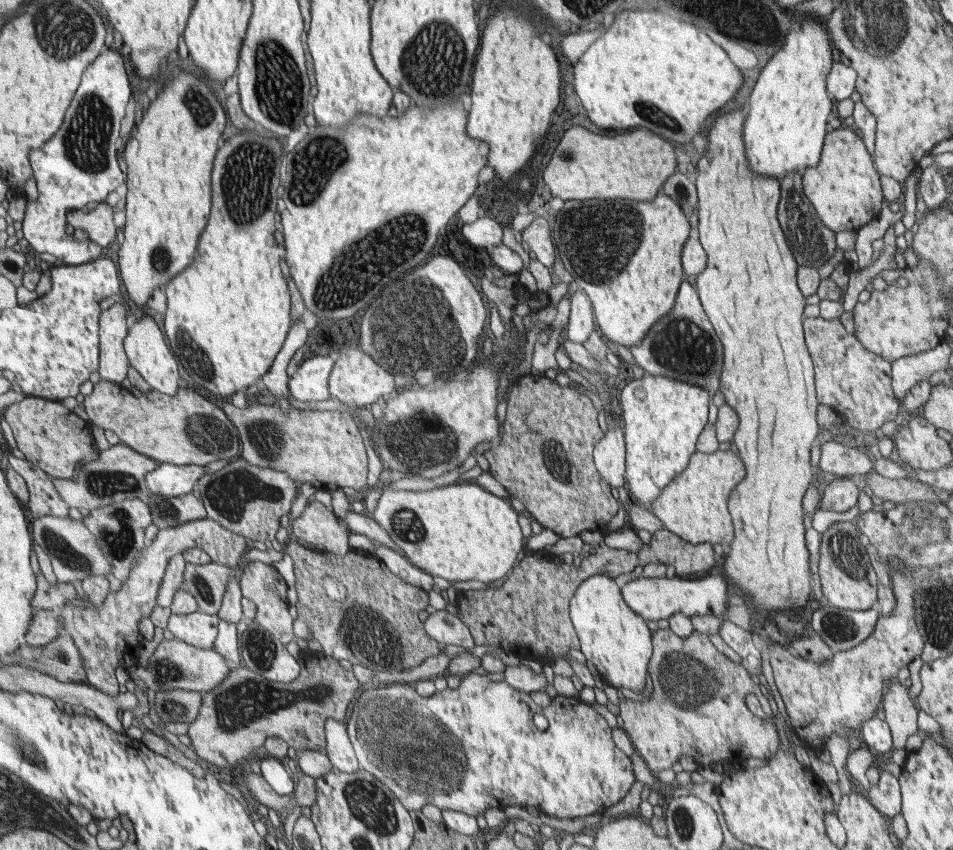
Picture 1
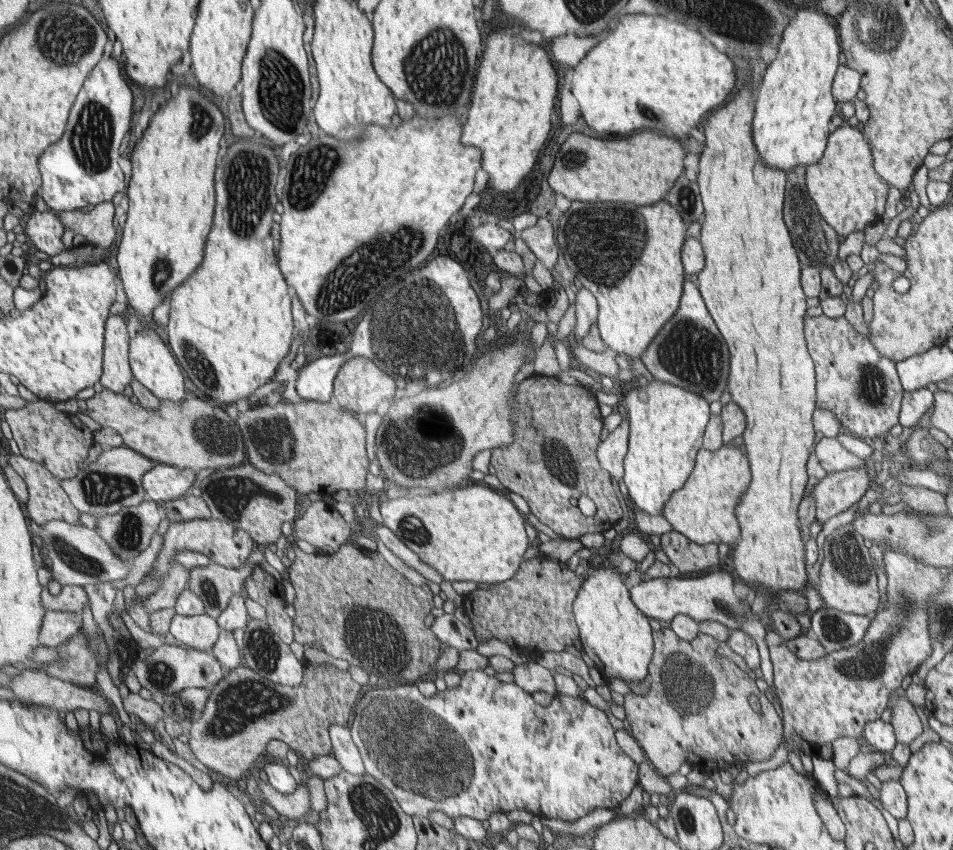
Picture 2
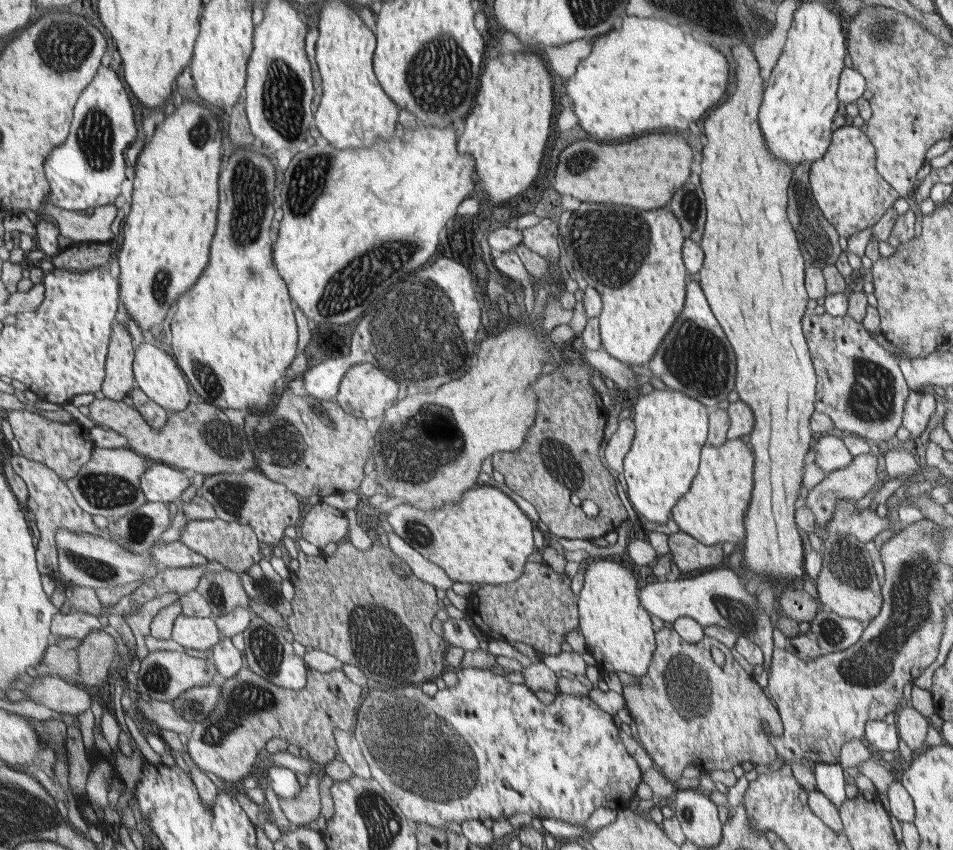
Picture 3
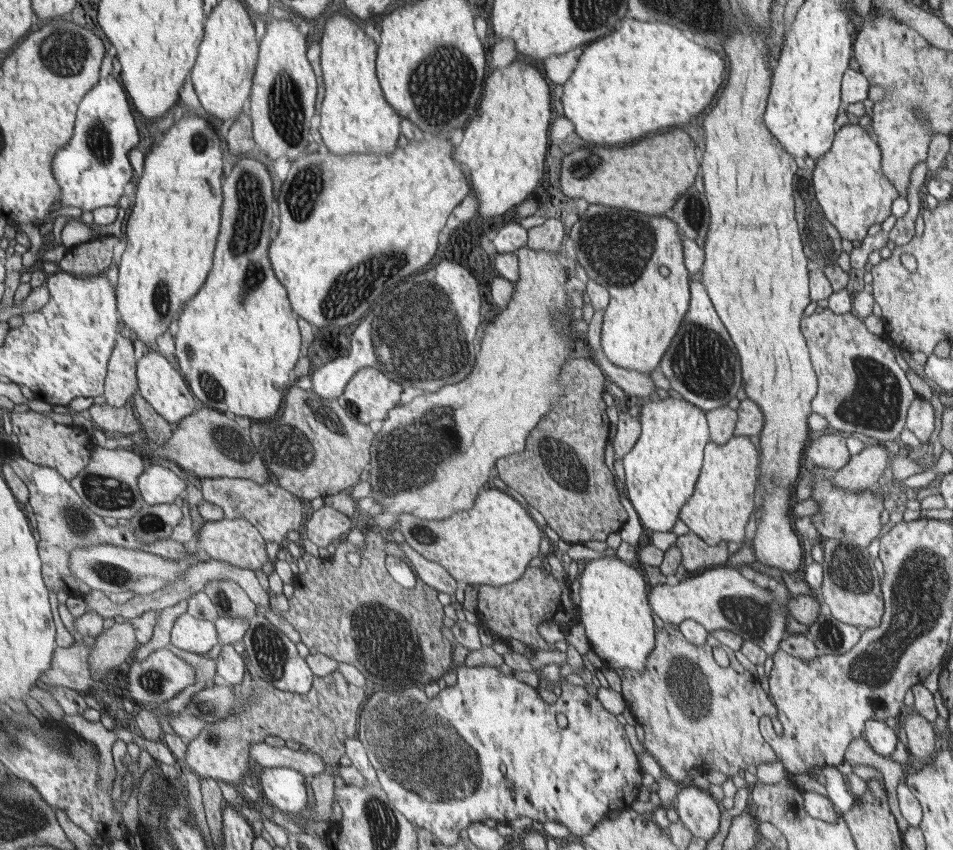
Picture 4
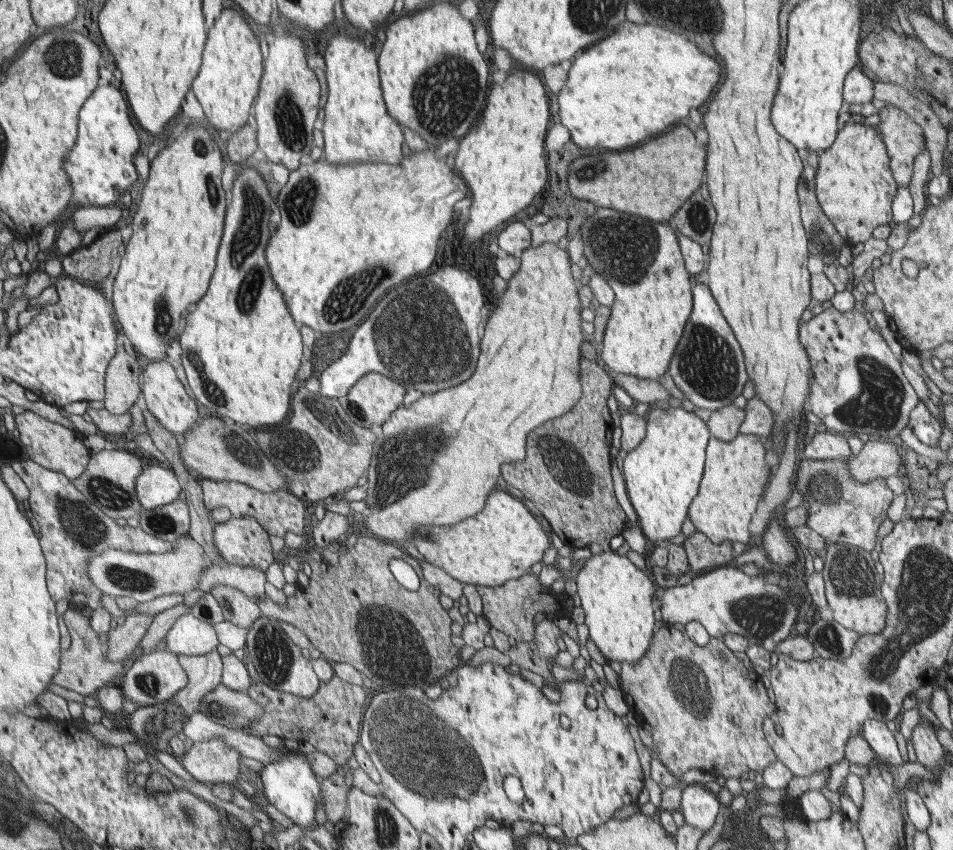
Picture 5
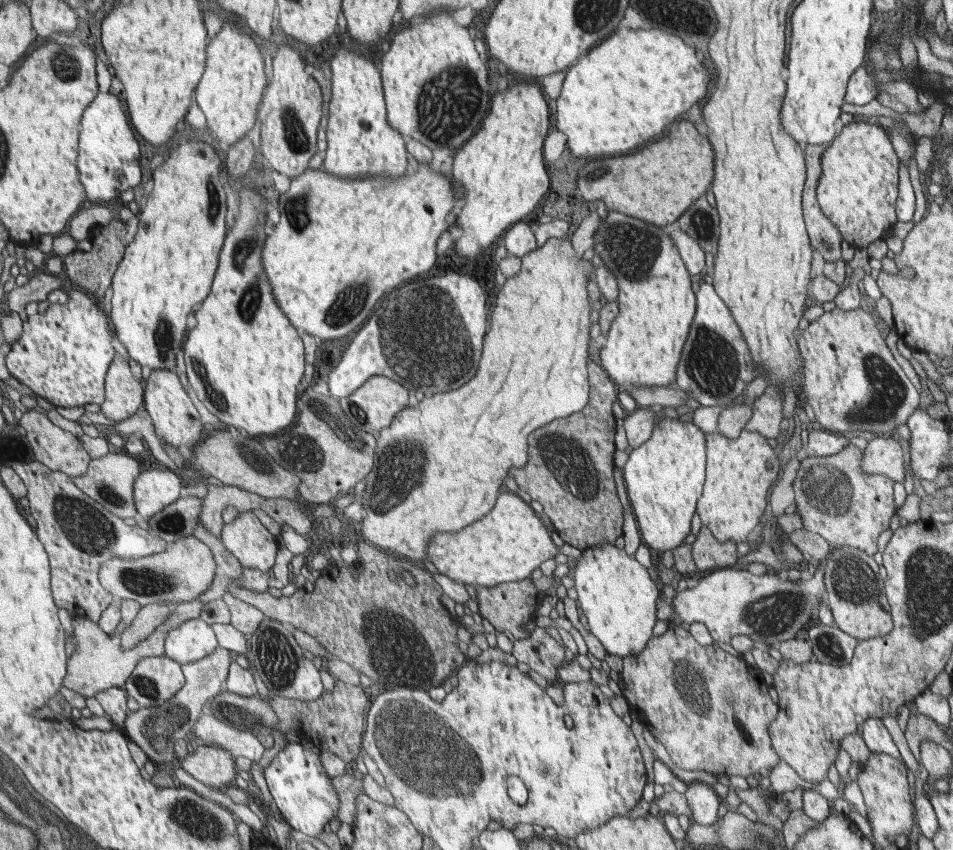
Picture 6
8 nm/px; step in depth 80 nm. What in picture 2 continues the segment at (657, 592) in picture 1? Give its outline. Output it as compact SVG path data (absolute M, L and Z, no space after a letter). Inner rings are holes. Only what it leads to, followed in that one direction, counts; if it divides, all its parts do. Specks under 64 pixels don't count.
M716 570L713 574L702 576L702 578L694 578L694 580L682 580L676 577L646 579L638 586L630 588L630 594L634 604L650 618L671 622L676 615L682 614L698 622L715 620L720 624L724 624L730 630L743 630L746 634L749 634L756 641L759 648L759 654L762 658L760 667L763 678L768 684L768 690L771 691L774 700L780 704L774 690L773 662L770 660L771 654L768 645L766 645L766 632L769 628L760 621L760 616L752 611L750 605L734 595L734 578L732 578L732 574Z

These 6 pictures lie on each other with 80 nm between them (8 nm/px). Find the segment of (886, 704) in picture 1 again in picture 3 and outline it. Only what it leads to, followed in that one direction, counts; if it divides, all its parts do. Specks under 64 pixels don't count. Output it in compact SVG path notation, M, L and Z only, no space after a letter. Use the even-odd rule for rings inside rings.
M906 702L902 703L896 712L897 733L912 749L914 755L922 754L928 747L925 742L926 734L928 734L928 722L930 722L928 718Z

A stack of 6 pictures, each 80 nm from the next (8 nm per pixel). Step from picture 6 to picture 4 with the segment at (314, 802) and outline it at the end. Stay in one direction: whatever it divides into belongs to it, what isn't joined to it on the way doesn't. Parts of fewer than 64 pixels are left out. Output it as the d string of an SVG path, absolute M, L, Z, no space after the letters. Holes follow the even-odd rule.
M264 767L259 779L263 786L265 802L272 802L276 808L287 814L307 810L307 778L295 768Z

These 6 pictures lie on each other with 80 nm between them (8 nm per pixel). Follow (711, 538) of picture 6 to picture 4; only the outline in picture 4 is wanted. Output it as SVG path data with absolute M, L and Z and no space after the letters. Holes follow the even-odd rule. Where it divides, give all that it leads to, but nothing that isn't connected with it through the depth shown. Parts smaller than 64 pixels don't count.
M692 532L679 536L674 546L682 553L680 565L686 571L695 571L704 566L716 566L728 560L726 542L709 545L700 535Z

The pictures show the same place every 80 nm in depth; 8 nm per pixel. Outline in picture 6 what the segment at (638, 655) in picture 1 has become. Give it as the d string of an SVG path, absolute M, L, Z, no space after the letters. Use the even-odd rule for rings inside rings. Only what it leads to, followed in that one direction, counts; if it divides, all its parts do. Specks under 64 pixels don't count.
M610 543L589 546L581 552L577 562L572 595L588 619L589 631L610 654L624 658L644 651L644 646L652 639L656 602L660 596L648 570L638 560L630 558L624 549Z

